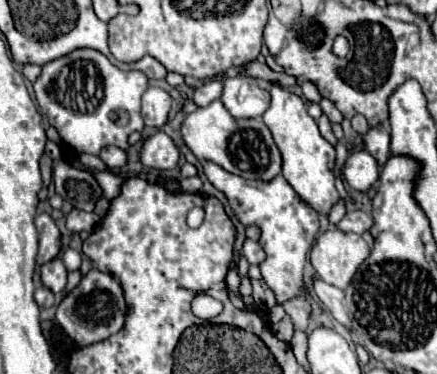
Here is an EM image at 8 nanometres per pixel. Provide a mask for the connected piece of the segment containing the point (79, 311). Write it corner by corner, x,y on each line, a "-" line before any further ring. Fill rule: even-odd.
91,269
81,279
81,283
63,297
63,301
57,307
55,319
75,343
91,345
97,343
99,339
107,339
109,335
115,335
123,327
125,315
127,315
127,305
119,281
109,273

